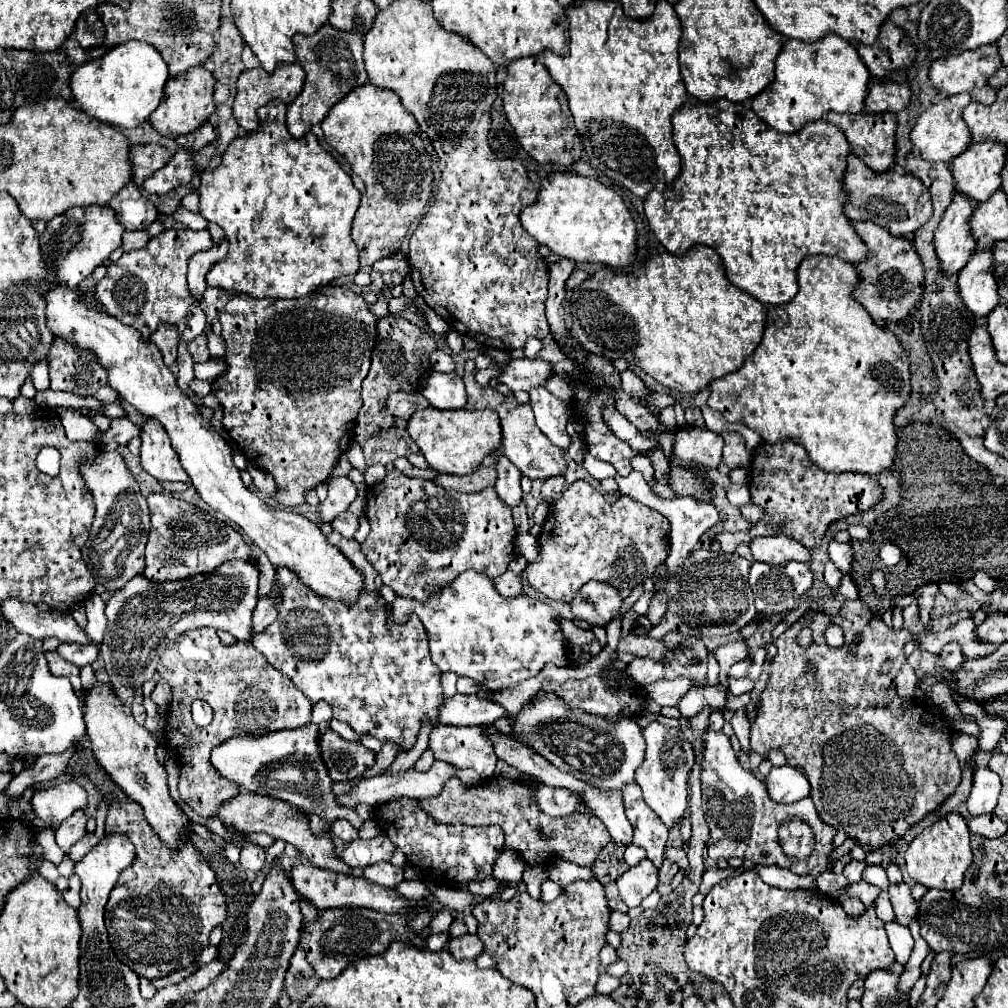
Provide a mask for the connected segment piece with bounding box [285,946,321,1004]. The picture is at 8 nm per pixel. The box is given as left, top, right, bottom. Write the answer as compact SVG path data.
M297 946L295 954L291 956L287 976L285 976L285 986L287 986L289 998L301 1004L319 982L321 982L321 978L311 970L307 956L303 954L303 948Z

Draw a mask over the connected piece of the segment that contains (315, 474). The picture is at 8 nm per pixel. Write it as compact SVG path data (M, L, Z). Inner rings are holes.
M321 286L317 292L311 292L303 298L293 298L293 300L283 300L283 298L251 298L249 294L237 294L233 296L227 306L221 310L219 314L221 326L223 326L223 340L225 340L225 362L227 362L227 370L217 376L211 384L213 384L213 394L217 396L223 412L227 412L227 430L229 436L239 444L239 448L243 450L243 454L247 456L247 462L253 464L255 468L261 468L265 472L269 472L275 482L281 488L281 496L277 496L277 500L283 506L297 506L303 504L303 492L309 488L315 488L319 482L325 482L333 464L337 462L337 458L349 448L349 442L353 440L353 428L355 428L355 420L357 420L357 412L361 408L361 382L365 380L367 372L369 372L369 362L371 362L371 350L375 344L375 324L377 318L367 310L367 302L353 292L351 288L343 288L343 286Z

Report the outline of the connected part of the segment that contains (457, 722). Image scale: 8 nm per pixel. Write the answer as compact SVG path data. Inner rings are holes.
M455 694L447 698L439 710L441 724L453 726L475 726L475 724L493 724L497 718L505 716L505 708L489 698L463 696Z

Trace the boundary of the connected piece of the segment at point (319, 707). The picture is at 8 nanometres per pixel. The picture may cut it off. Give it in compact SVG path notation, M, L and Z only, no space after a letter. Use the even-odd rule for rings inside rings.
M317 702L313 704L313 724L327 724L331 720L331 706L327 706L327 702Z

